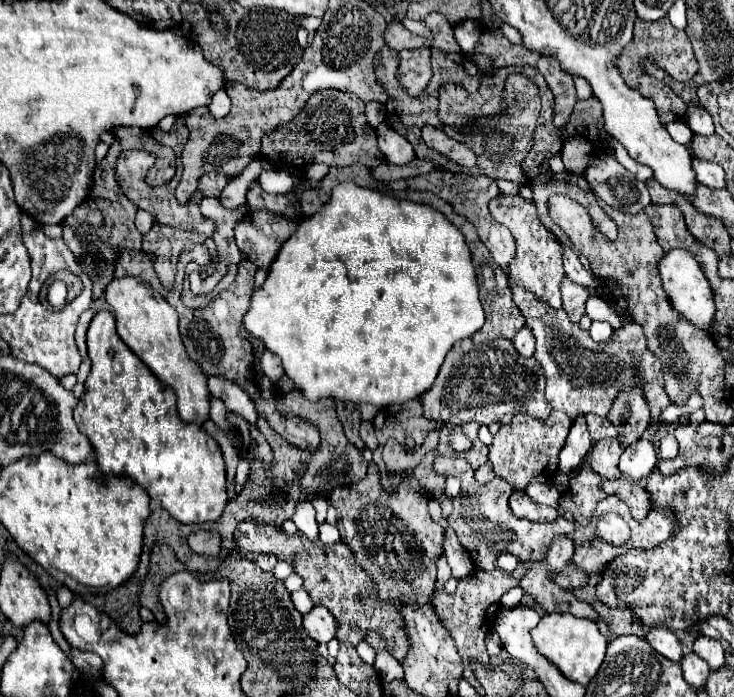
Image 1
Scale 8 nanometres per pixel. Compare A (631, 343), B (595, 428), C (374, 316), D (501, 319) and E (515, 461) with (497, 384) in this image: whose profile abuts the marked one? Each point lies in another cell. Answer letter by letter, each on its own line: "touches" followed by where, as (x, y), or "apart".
A: touches (545, 383)
B: apart
C: touches (442, 363)
D: touches (489, 341)
E: touches (524, 412)

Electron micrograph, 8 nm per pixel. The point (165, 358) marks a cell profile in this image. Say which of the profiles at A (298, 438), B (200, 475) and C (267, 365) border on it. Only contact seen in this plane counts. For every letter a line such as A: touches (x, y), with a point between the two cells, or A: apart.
A: touches (175, 311)
B: touches (151, 372)
C: apart

